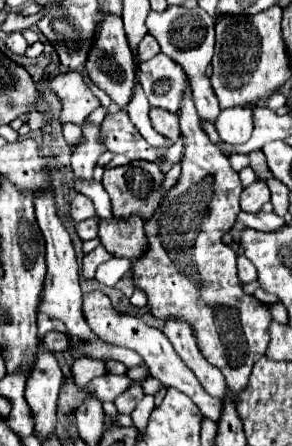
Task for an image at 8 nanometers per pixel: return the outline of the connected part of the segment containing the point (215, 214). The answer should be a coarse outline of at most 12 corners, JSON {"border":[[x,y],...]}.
{"border":[[190,81],[180,177],[144,221],[134,287],[246,387],[270,307],[222,241],[242,183]]}

